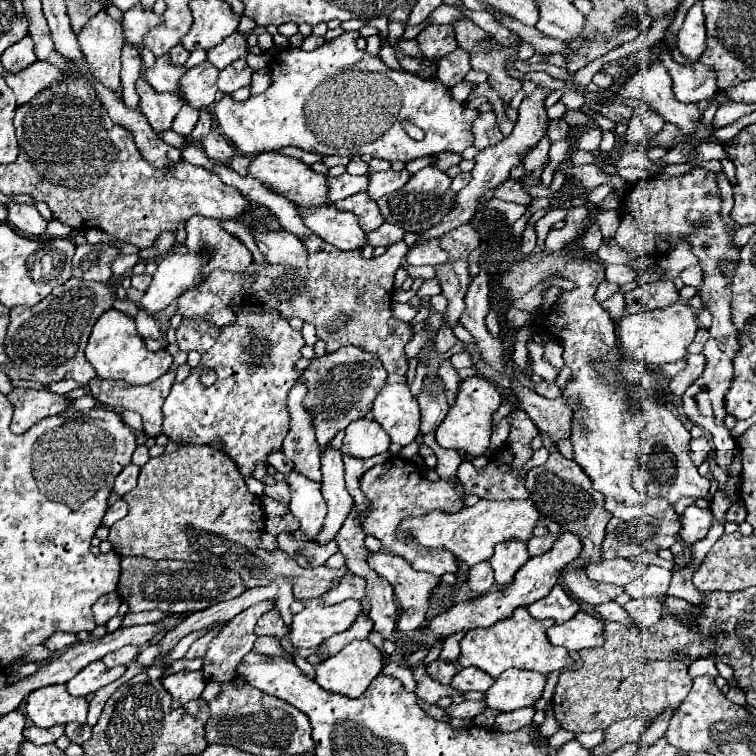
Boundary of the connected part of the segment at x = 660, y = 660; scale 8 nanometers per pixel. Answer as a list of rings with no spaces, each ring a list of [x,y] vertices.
[[[666,613],[662,621],[654,627],[644,627],[644,629],[628,629],[620,623],[606,623],[604,627],[604,645],[598,649],[582,649],[578,651],[580,657],[584,659],[584,665],[576,671],[564,671],[560,673],[558,685],[554,689],[552,697],[552,711],[560,727],[572,733],[582,733],[582,731],[596,731],[596,729],[608,729],[612,723],[630,717],[630,715],[644,715],[648,713],[648,719],[652,721],[658,717],[664,709],[678,709],[678,705],[684,701],[684,697],[690,693],[692,679],[688,677],[688,665],[676,661],[672,657],[672,651],[684,651],[692,655],[694,659],[698,657],[708,657],[714,649],[714,639],[704,637],[696,629],[688,629],[686,621]]]

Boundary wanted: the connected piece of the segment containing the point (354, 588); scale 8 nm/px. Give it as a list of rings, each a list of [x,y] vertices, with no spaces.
[[[348,571],[346,575],[342,575],[342,579],[338,579],[338,583],[334,587],[330,587],[330,591],[320,595],[320,599],[326,605],[334,605],[334,603],[340,603],[346,599],[358,599],[360,601],[366,597],[364,587],[366,587],[366,581]]]

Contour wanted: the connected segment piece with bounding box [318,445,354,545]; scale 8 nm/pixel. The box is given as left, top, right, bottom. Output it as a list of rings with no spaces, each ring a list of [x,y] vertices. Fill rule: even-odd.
[[[326,445],[322,453],[322,495],[328,505],[328,515],[324,521],[324,529],[318,535],[320,545],[334,539],[344,519],[348,517],[352,509],[352,501],[354,501],[350,493],[346,491],[342,453],[332,445]]]

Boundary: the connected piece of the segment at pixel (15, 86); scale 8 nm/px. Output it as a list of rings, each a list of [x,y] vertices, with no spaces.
[[[36,61],[20,73],[4,71],[4,79],[8,87],[14,91],[18,105],[24,105],[24,103],[30,103],[32,97],[38,95],[38,91],[44,91],[46,87],[52,87],[54,83],[62,83],[64,75],[52,63]]]

